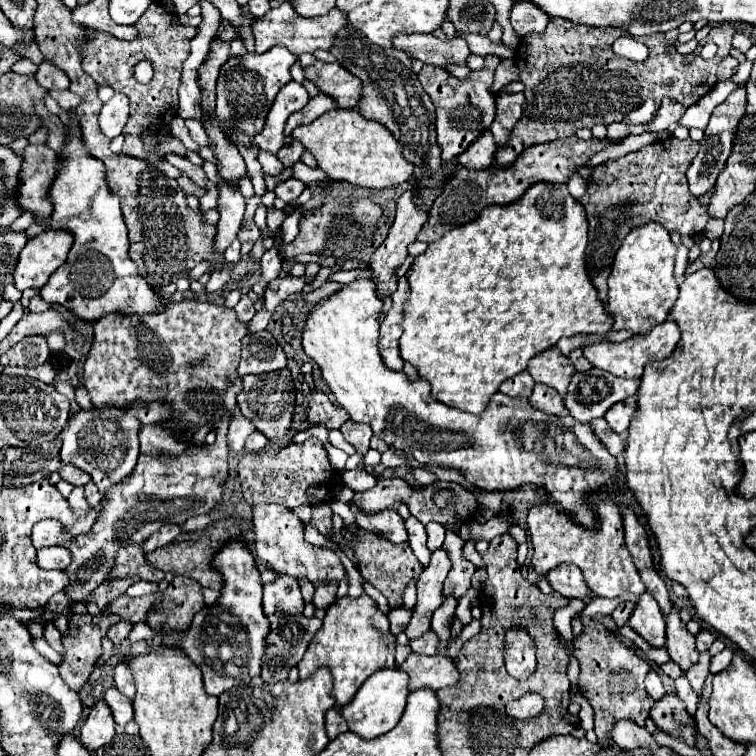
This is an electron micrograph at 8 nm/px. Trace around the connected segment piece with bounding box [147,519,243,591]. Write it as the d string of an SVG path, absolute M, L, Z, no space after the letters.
M221 519L221 521L213 521L211 525L207 525L205 529L201 531L191 531L191 533L183 533L179 535L173 543L153 551L147 555L149 559L149 565L151 567L157 567L161 571L169 571L173 575L183 575L183 577L189 577L189 579L195 579L197 583L201 583L201 587L211 587L211 589L217 589L221 591L223 587L223 579L221 575L209 565L215 551L225 543L225 539L231 539L231 537L239 537L241 533L241 525L239 523L233 523L231 519Z

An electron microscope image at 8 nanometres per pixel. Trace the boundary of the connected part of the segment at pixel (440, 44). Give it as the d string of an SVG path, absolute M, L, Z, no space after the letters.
M413 33L413 35L395 35L393 37L393 49L401 49L411 59L419 59L427 65L439 65L445 67L449 63L465 65L465 59L469 55L469 47L463 39L439 39L435 35L425 33Z

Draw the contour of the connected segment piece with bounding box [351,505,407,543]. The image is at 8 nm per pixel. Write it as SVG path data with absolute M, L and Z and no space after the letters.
M351 505L351 509L357 515L357 523L361 529L371 531L375 535L383 535L385 539L389 539L393 543L405 543L407 541L405 521L401 519L401 515L395 509L385 509L377 515L365 515L355 505Z

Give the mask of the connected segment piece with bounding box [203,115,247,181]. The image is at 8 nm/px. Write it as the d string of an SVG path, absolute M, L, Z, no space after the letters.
M207 115L207 121L205 121L205 131L207 135L215 141L215 155L217 155L217 161L221 163L221 169L219 169L219 175L225 179L225 181L239 181L241 175L245 175L245 163L243 163L243 157L241 153L237 151L237 147L233 147L233 143L229 143L229 137L211 123L209 115Z

